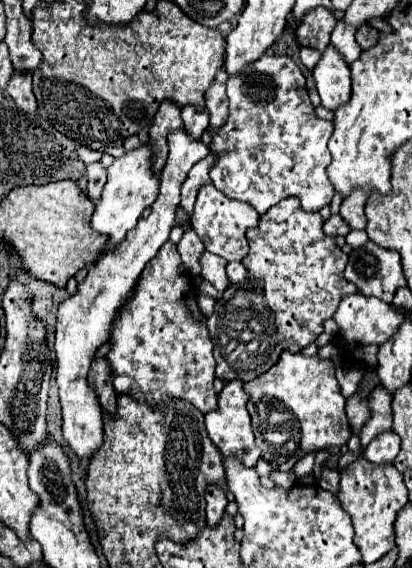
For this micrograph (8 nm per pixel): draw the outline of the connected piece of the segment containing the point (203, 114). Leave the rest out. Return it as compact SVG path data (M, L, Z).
M185 106L183 108L183 124L185 124L185 130L193 138L201 138L201 134L209 126L209 112L207 110L195 110L193 106Z

